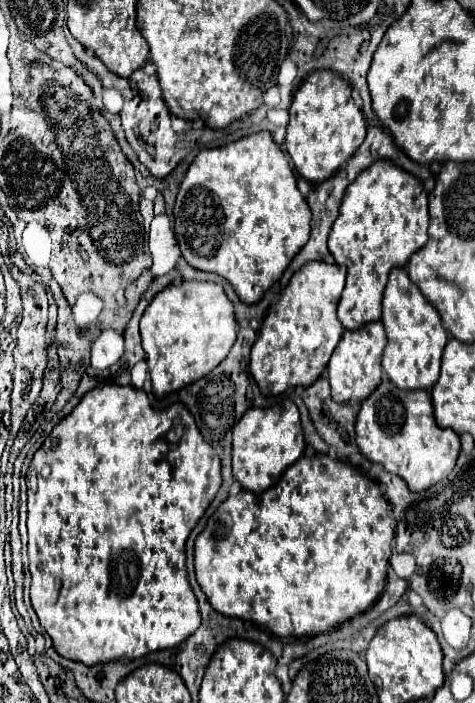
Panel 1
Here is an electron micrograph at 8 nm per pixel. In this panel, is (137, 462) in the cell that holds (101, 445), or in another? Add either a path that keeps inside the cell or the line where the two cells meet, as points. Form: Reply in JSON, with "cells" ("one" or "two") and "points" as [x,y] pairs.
{"cells":"one","points":[[119,452]]}

